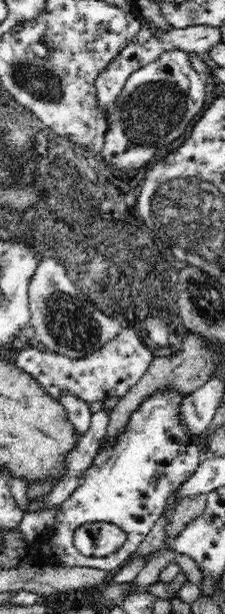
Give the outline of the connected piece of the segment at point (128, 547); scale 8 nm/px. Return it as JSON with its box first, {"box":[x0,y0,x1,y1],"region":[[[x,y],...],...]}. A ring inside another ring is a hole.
{"box":[24,389,202,571],"region":[[[170,389],[169,391],[158,391],[157,393],[151,394],[140,404],[140,406],[130,415],[128,419],[128,424],[126,428],[119,434],[115,436],[113,443],[106,445],[99,449],[98,454],[96,454],[96,458],[94,458],[94,462],[92,462],[92,466],[86,469],[82,474],[82,481],[80,486],[70,495],[68,500],[65,500],[60,508],[57,510],[52,531],[48,532],[48,534],[44,538],[36,539],[33,543],[28,543],[25,546],[25,560],[24,562],[32,562],[32,564],[40,564],[40,566],[46,566],[46,564],[51,565],[62,565],[62,566],[81,566],[88,568],[96,568],[100,570],[111,571],[112,569],[118,569],[130,556],[132,553],[138,548],[138,545],[147,537],[147,534],[150,532],[154,523],[162,516],[164,506],[166,506],[167,498],[179,488],[179,486],[186,482],[192,476],[193,472],[196,472],[196,469],[199,468],[199,462],[202,460],[201,454],[199,452],[199,445],[195,442],[193,435],[188,433],[188,429],[184,429],[184,425],[182,425],[182,411],[180,411],[180,404],[182,404],[182,400],[184,400],[185,394],[182,391],[174,391],[174,389]],[[100,522],[105,522],[105,524],[115,525],[118,529],[122,529],[125,532],[125,543],[116,550],[115,553],[108,554],[108,556],[86,556],[77,550],[75,542],[74,542],[74,534],[75,530],[79,529],[80,526],[86,524],[99,524]]]}

